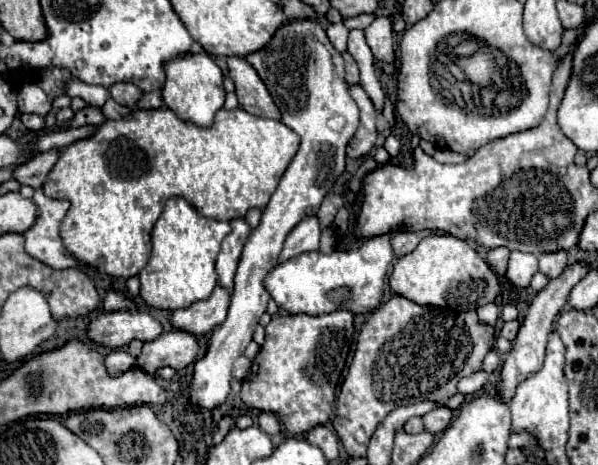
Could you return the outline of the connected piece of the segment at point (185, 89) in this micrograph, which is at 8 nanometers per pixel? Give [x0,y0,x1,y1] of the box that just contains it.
[163,54,225,126]

